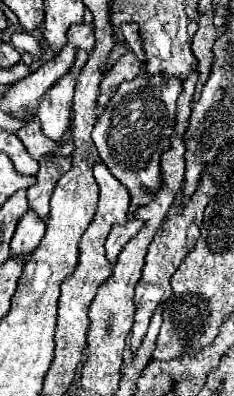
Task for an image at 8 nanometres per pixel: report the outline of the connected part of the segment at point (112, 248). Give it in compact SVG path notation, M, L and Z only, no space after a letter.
M130 219L128 223L124 225L114 225L108 239L106 239L106 257L108 261L114 265L116 259L118 259L118 253L124 249L124 245L144 227L142 221L138 219Z

